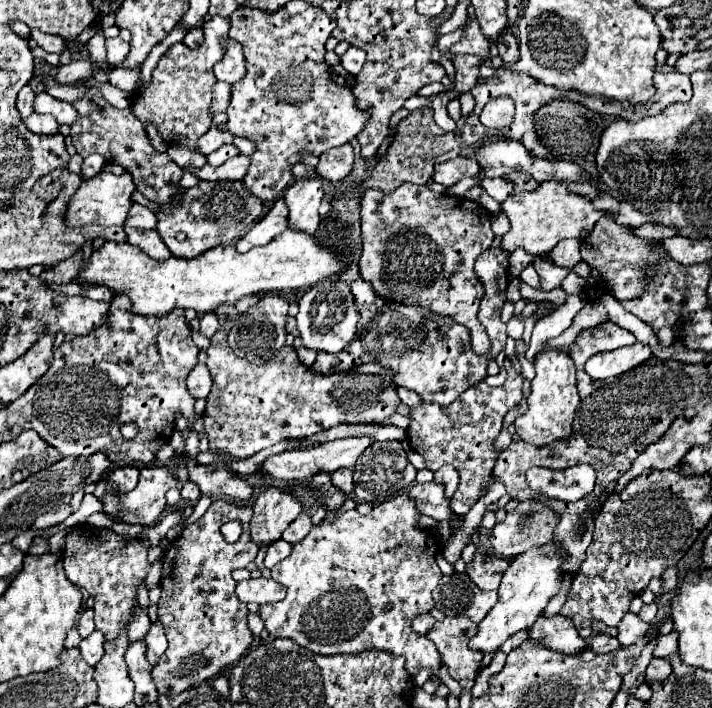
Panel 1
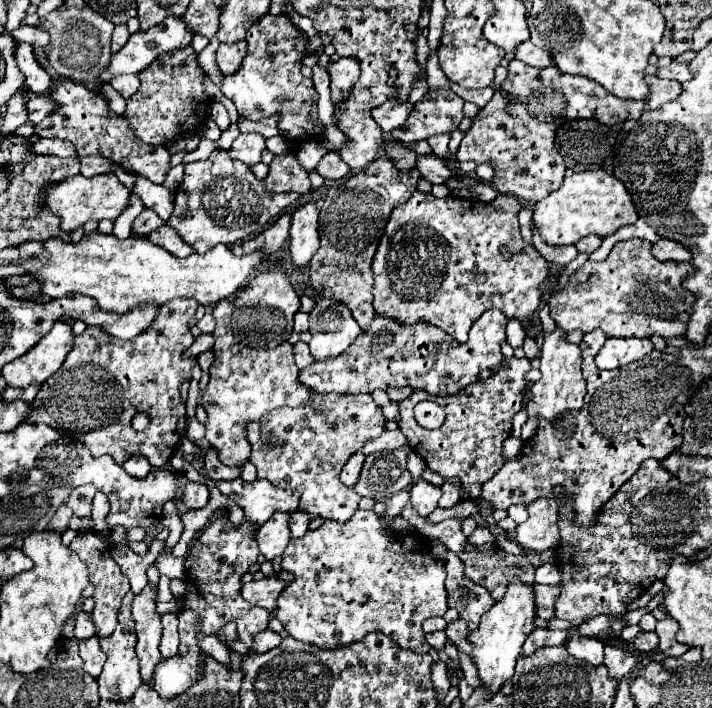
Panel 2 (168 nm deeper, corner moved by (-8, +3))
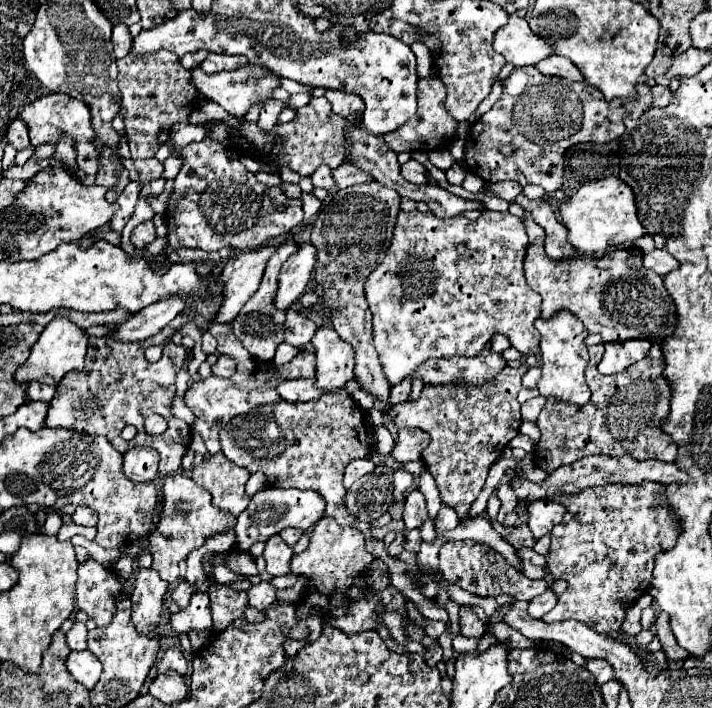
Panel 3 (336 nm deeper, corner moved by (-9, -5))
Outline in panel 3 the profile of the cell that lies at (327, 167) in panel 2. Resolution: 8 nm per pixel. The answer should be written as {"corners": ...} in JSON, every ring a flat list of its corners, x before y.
{"corners":[[319,167,313,175,311,175,311,181,315,187,323,187,323,189,331,189,333,187,333,175,331,175,331,169,329,167]]}

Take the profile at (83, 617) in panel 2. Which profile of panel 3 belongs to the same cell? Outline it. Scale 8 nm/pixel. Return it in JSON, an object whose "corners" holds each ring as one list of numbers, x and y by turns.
{"corners":[[75,623,71,627,71,631,67,633,67,645,73,649,73,651,83,651,87,649,87,627,85,623]]}

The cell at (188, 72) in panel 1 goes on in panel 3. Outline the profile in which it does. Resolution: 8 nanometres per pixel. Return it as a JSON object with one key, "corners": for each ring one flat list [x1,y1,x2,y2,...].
{"corners":[[169,51,151,55,127,55,117,61,119,65,119,91,124,129,129,139,133,159,155,157,159,149,159,133,171,133,171,127,181,121,189,121,189,115,197,101,197,91,189,83,189,71,179,63,179,57]]}

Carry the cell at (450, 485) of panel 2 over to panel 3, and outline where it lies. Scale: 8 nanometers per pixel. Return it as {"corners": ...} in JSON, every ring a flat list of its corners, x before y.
{"corners":[[443,505,441,511,437,513,435,529,437,529,437,531,449,531,449,529,455,529,457,525,459,525,459,517,457,517,457,513,453,513,453,509,449,509,447,505]]}

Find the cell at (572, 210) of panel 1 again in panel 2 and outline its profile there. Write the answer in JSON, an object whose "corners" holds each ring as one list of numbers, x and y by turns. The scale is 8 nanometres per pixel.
{"corners":[[582,171,582,173,574,173,572,177,566,177,562,187,554,193,550,193,544,201,534,205,534,223,542,235,542,239,548,245,572,245,578,239,586,237,586,235,598,235,598,237,608,237,612,233,616,233,620,227,624,225,632,225,638,221,638,213,634,209,634,203,630,199,630,193,626,191,624,183,620,179,616,179,614,175,606,173,606,171]]}

